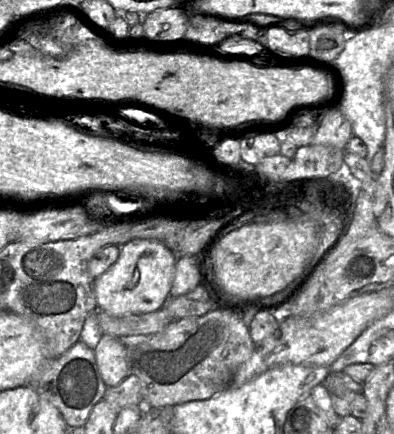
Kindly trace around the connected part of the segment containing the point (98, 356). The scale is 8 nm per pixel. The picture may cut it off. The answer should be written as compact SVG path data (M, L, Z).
M103 334L94 349L96 365L106 387L114 387L129 374L127 347Z

